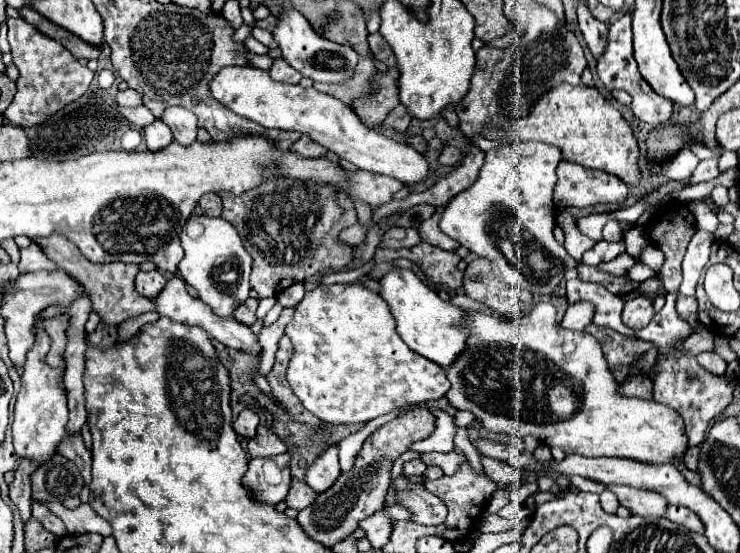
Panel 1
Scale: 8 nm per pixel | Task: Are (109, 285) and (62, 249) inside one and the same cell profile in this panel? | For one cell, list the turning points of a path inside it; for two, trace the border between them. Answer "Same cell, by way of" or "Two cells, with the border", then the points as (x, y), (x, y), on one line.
Same cell, by way of (86, 266)

